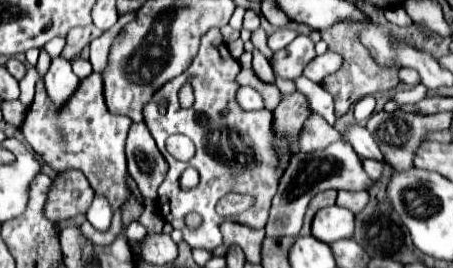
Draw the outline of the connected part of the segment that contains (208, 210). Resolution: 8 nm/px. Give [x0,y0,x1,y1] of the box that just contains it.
[143,29,281,251]

